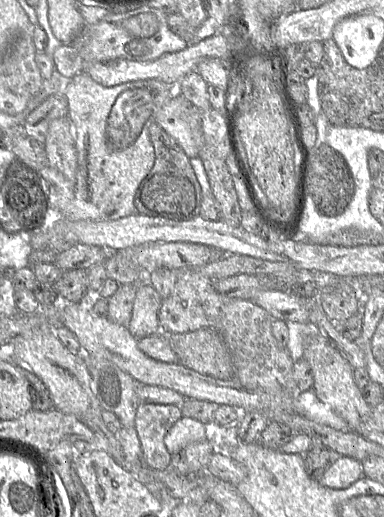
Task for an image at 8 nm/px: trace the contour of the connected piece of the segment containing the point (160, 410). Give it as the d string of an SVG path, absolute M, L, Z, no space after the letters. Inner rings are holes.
M140 403L135 416L135 429L142 448L143 463L147 467L154 470L171 468L172 455L164 444L164 437L181 417L181 408L178 405Z

